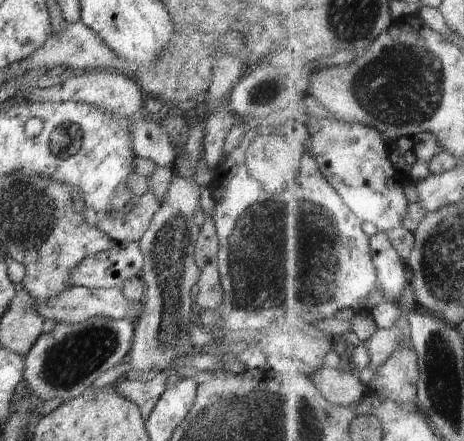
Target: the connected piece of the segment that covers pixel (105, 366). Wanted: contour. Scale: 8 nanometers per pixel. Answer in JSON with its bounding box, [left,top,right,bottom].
[24,316,135,403]

